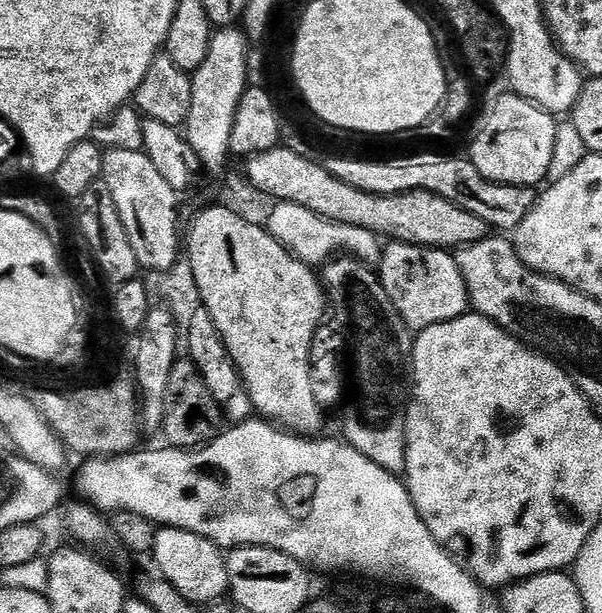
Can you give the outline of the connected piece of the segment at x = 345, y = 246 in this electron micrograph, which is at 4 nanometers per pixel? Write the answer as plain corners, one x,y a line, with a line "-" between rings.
290,202
276,203
275,208
265,225
266,229
277,242
301,261
315,266
324,263
335,251
346,252
366,264
375,264
380,261
382,243
378,235
369,229
358,228
355,225
343,225
341,222
329,222
323,217
303,208
302,205

